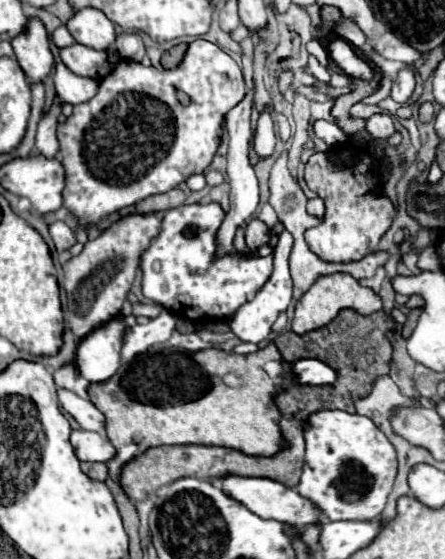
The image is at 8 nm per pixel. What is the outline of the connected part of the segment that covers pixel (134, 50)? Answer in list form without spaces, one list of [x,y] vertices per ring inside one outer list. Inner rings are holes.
[[[120,34],[114,42],[118,54],[126,60],[136,60],[140,62],[144,58],[144,44],[138,34]]]

